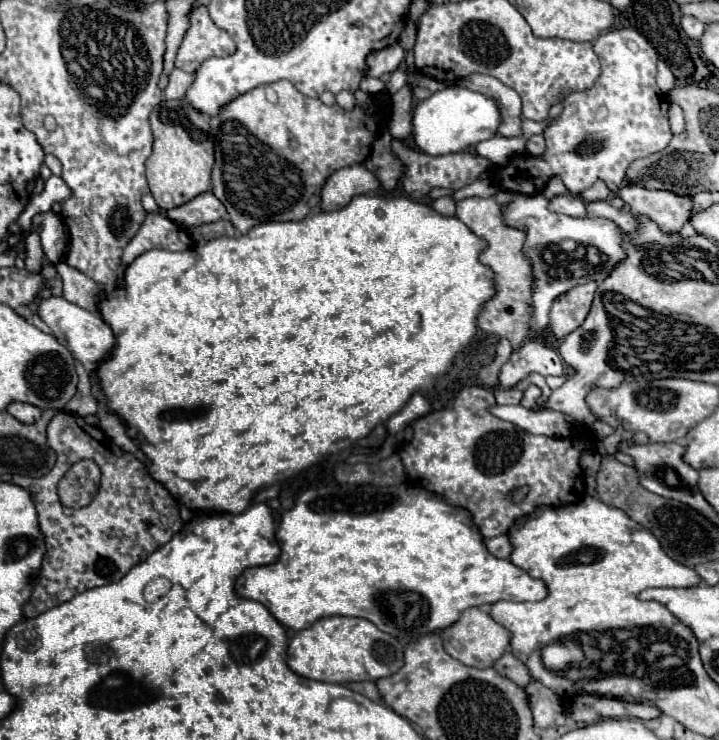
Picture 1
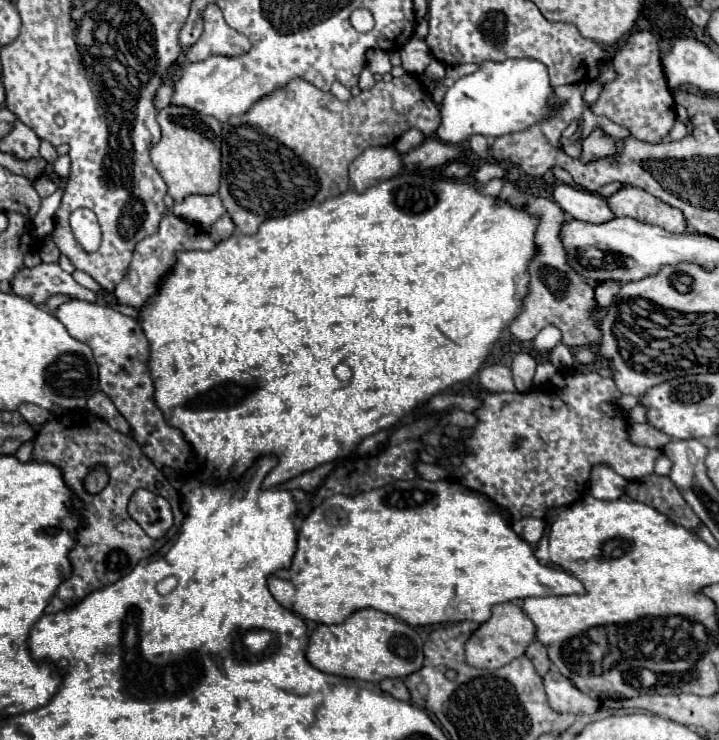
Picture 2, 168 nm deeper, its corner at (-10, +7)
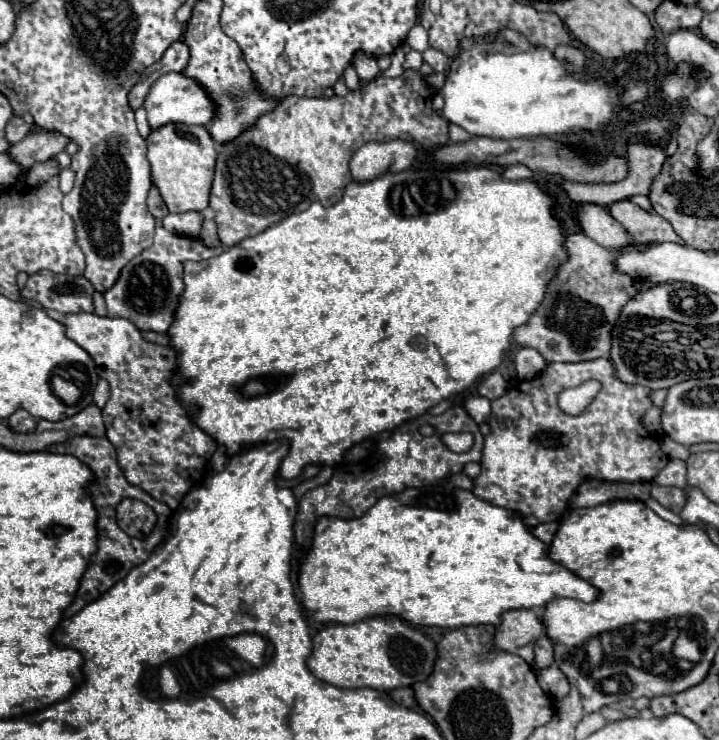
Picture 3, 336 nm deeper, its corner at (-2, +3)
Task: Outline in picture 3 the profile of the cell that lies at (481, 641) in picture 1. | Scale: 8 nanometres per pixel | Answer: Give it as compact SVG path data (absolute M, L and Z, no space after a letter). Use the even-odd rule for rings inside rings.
M512 609L502 613L500 625L496 625L496 633L492 639L494 651L516 653L528 663L534 659L534 643L544 633L538 611L534 609Z

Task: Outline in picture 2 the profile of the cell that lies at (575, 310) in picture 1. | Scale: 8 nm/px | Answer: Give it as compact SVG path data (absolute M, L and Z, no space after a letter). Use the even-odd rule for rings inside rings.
M604 281L604 283L600 283L596 287L596 301L598 301L598 305L602 309L604 307L610 307L612 301L616 299L618 291L620 291L620 283L618 281Z

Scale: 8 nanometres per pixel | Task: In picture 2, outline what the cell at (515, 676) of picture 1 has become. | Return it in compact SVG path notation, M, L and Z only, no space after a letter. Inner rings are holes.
M534 641L534 643L526 649L526 657L534 663L536 671L538 671L542 677L544 677L544 673L548 673L552 661L548 659L548 655L546 655L546 647L544 647L540 641Z

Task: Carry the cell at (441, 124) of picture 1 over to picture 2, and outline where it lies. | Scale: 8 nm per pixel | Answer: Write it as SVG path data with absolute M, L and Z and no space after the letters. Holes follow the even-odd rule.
M530 57L506 59L506 61L482 61L476 73L458 79L456 85L452 85L446 91L446 97L444 97L442 107L440 107L442 123L440 123L440 129L438 129L438 137L444 143L460 145L470 135L476 135L476 133L480 133L484 137L500 137L500 135L524 131L524 129L532 127L534 123L540 123L546 117L550 117L552 105L548 101L552 97L554 97L554 87L550 85L548 69L546 69L544 63L540 63L536 59L530 59Z

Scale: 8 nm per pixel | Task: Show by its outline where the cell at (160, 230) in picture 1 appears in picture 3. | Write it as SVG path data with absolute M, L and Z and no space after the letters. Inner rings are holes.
M158 225L156 233L154 233L154 243L146 251L136 255L122 269L114 287L104 293L108 317L124 317L124 319L130 319L132 323L136 323L138 329L166 333L174 319L174 311L178 307L178 295L184 289L182 263L188 259L192 259L192 261L210 259L214 255L220 255L222 251L224 251L222 247L210 249L200 239L174 235L174 233L166 231L162 225Z

